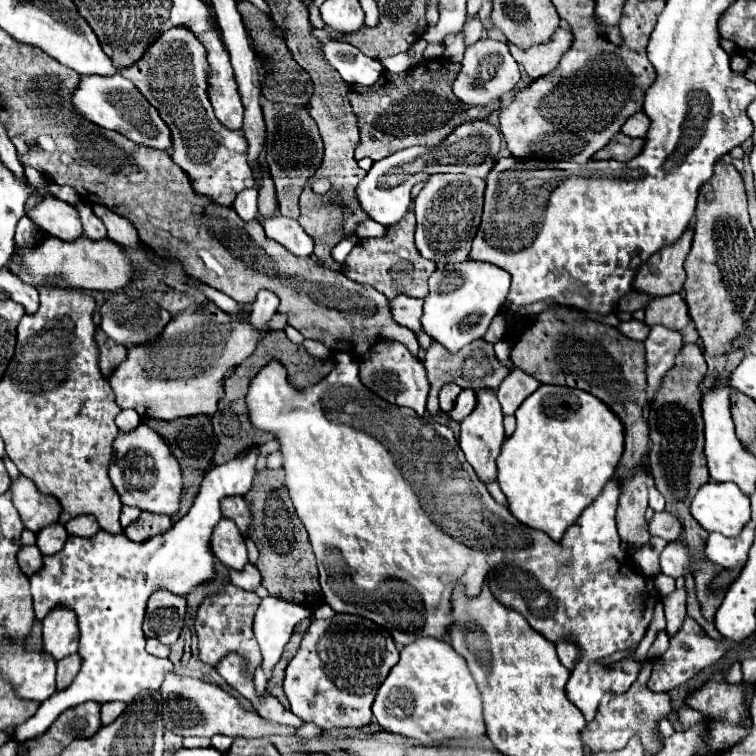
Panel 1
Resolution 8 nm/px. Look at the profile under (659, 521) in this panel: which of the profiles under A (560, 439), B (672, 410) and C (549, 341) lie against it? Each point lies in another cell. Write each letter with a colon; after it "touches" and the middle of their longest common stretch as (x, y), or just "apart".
A: apart
B: touches (678, 521)
C: touches (648, 530)

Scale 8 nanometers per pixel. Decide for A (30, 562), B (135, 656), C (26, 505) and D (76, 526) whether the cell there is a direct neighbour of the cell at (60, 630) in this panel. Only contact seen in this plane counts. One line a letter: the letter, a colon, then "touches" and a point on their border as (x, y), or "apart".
A: apart
B: touches (75, 620)
C: apart
D: apart

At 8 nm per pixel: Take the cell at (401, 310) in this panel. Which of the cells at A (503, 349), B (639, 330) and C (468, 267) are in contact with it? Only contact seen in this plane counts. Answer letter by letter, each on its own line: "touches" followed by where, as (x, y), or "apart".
A: apart
B: apart
C: touches (422, 314)

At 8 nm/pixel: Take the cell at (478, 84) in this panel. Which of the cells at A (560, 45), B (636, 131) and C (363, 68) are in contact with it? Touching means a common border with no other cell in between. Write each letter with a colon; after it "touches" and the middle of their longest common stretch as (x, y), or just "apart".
A: touches (511, 55)
B: apart
C: apart

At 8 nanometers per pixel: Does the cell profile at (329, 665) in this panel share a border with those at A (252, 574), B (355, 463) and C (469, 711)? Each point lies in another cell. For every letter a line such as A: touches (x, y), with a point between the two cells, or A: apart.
A: apart
B: touches (374, 623)
C: touches (380, 685)

